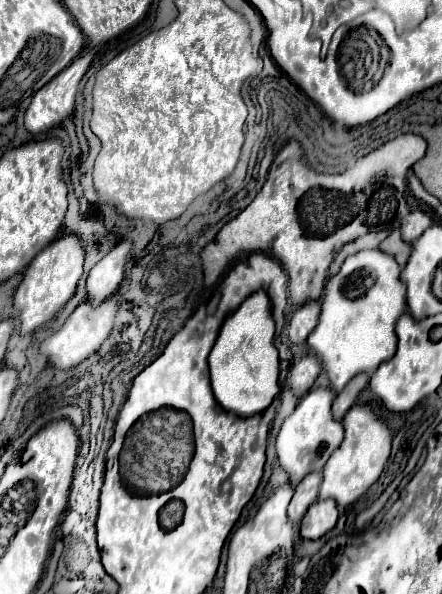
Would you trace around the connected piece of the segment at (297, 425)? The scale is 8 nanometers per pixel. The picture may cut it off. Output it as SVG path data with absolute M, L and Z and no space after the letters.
M311 389L295 407L295 411L283 421L277 435L277 457L281 467L289 473L291 487L299 483L307 473L321 471L329 455L343 441L343 425L331 417L331 403L335 399L335 391L331 389Z

